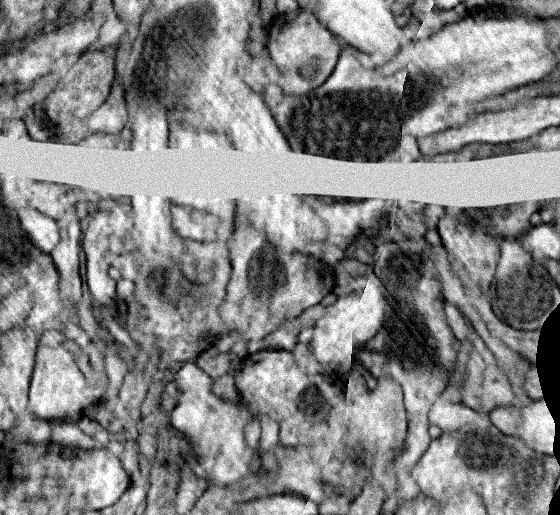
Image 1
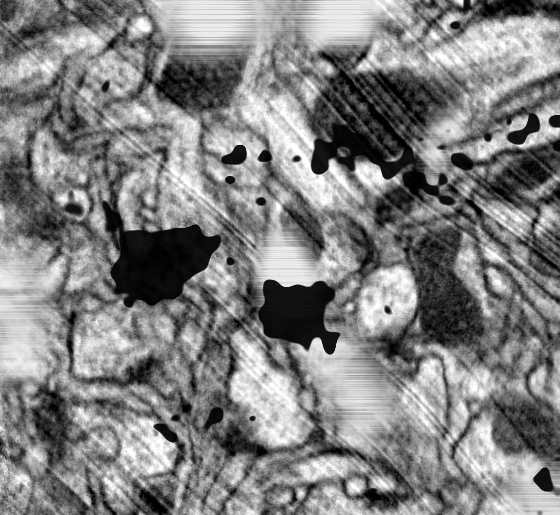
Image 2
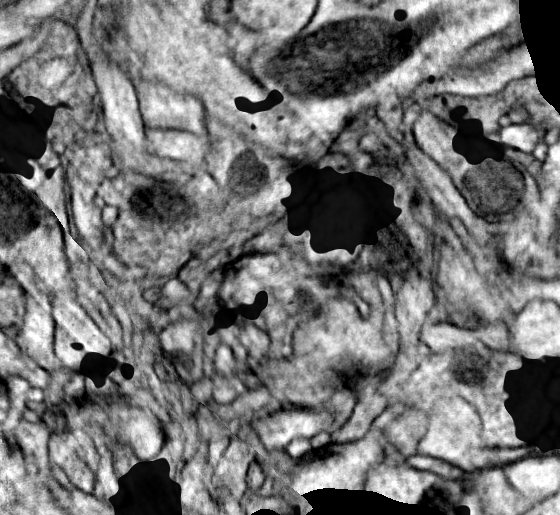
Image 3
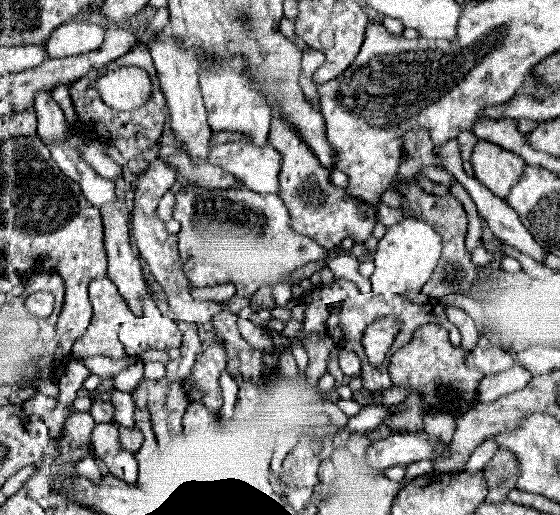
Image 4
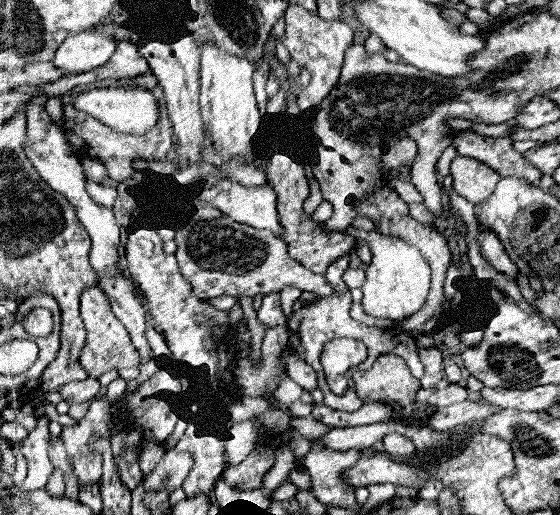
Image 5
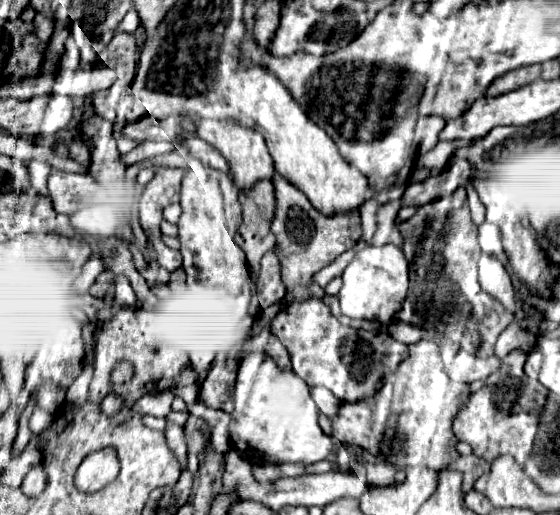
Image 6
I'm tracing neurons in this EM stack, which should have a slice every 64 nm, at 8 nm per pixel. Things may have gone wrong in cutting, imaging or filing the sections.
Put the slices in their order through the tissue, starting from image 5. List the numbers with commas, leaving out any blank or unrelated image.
5, 4, 3, 1, 2, 6

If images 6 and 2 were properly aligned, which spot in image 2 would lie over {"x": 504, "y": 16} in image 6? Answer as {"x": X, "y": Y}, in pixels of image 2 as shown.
{"x": 506, "y": 33}

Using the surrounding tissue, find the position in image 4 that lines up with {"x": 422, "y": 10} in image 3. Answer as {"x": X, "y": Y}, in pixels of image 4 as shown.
{"x": 477, "y": 33}

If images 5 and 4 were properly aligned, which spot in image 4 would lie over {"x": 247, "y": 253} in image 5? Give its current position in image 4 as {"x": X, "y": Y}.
{"x": 252, "y": 225}

